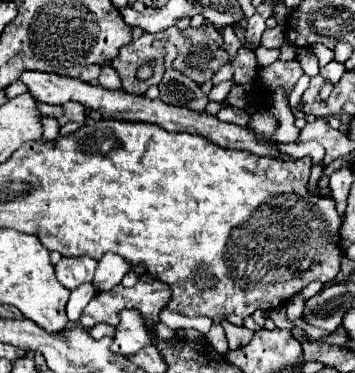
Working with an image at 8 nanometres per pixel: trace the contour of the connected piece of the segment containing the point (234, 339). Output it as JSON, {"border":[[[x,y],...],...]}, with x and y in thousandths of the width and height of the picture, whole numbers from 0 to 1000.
{"border":[[[625,858],[625,879],[637,890],[637,906],[642,906],[642,922],[648,922],[648,938],[665,938],[687,922],[699,922],[699,912],[710,912],[710,885],[699,885],[693,874],[659,874],[648,869],[642,858]]]}

